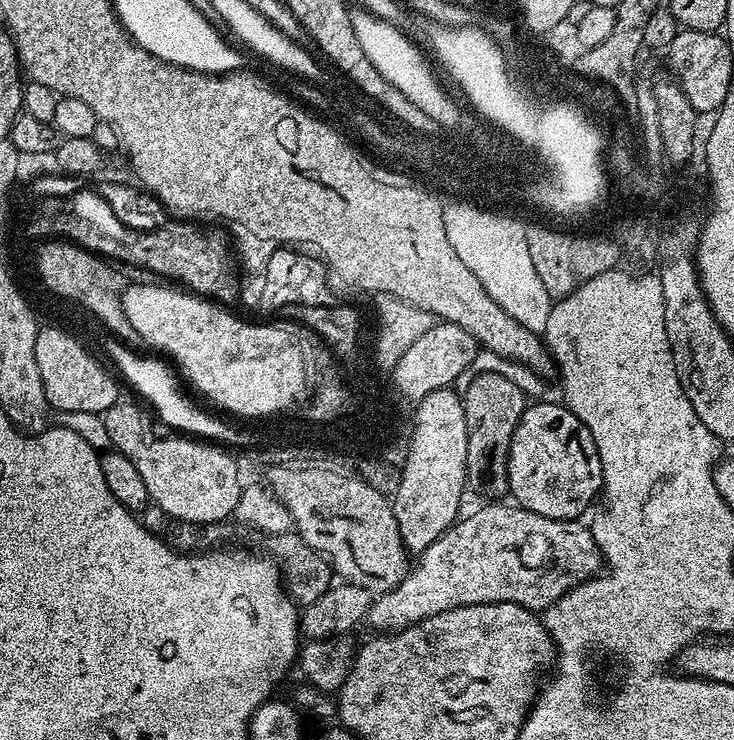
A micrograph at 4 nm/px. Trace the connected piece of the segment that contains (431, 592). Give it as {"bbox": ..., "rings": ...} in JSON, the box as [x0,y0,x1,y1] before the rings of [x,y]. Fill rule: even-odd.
{"bbox":[367,502,601,632],"rings":[[[494,502],[491,503],[494,504],[492,506],[486,506],[468,516],[466,514],[453,524],[447,532],[439,536],[424,553],[419,555],[418,564],[415,563],[413,568],[409,569],[408,574],[396,587],[388,592],[379,593],[373,599],[371,609],[368,612],[367,625],[376,628],[375,631],[378,632],[400,631],[401,628],[416,624],[418,621],[424,620],[426,617],[432,617],[434,614],[444,613],[446,610],[458,609],[464,605],[501,604],[502,602],[521,605],[540,614],[543,613],[544,609],[549,608],[551,604],[557,604],[571,588],[577,588],[579,584],[585,584],[587,580],[593,579],[601,571],[600,547],[594,542],[594,534],[587,523],[580,524],[579,519],[555,520],[554,518],[546,518],[542,514],[534,514],[533,511],[528,511],[520,505],[509,504],[510,506],[508,506],[504,503],[506,502]]]}

